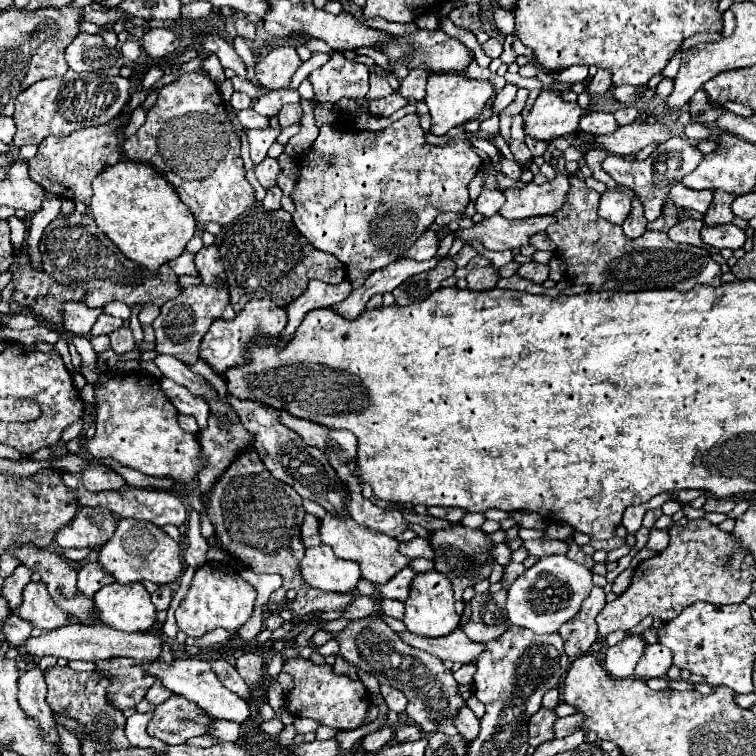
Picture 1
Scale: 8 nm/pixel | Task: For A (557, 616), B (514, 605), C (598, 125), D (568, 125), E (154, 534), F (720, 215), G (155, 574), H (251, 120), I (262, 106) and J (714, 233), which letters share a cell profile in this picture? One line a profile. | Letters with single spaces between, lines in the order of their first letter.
A B
C
D
E G
F
H
I
J

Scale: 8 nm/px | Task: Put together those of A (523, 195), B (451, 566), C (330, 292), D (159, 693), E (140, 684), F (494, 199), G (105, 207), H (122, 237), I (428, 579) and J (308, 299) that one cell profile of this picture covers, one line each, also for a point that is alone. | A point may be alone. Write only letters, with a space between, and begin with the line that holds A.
A
B
C J
D
E
F
G H
I

